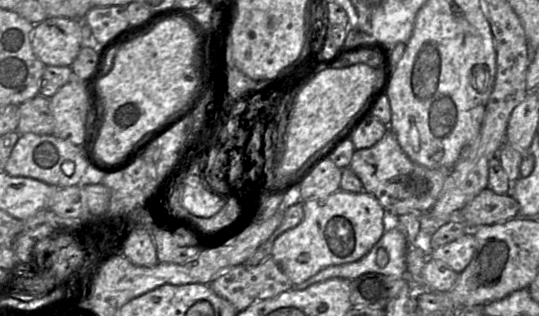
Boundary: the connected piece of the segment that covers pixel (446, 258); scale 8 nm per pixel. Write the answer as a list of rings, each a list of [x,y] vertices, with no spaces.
[[[472,230],[460,238],[434,250],[430,250],[430,258],[441,260],[455,272],[461,273],[471,262],[476,251],[476,239]]]

